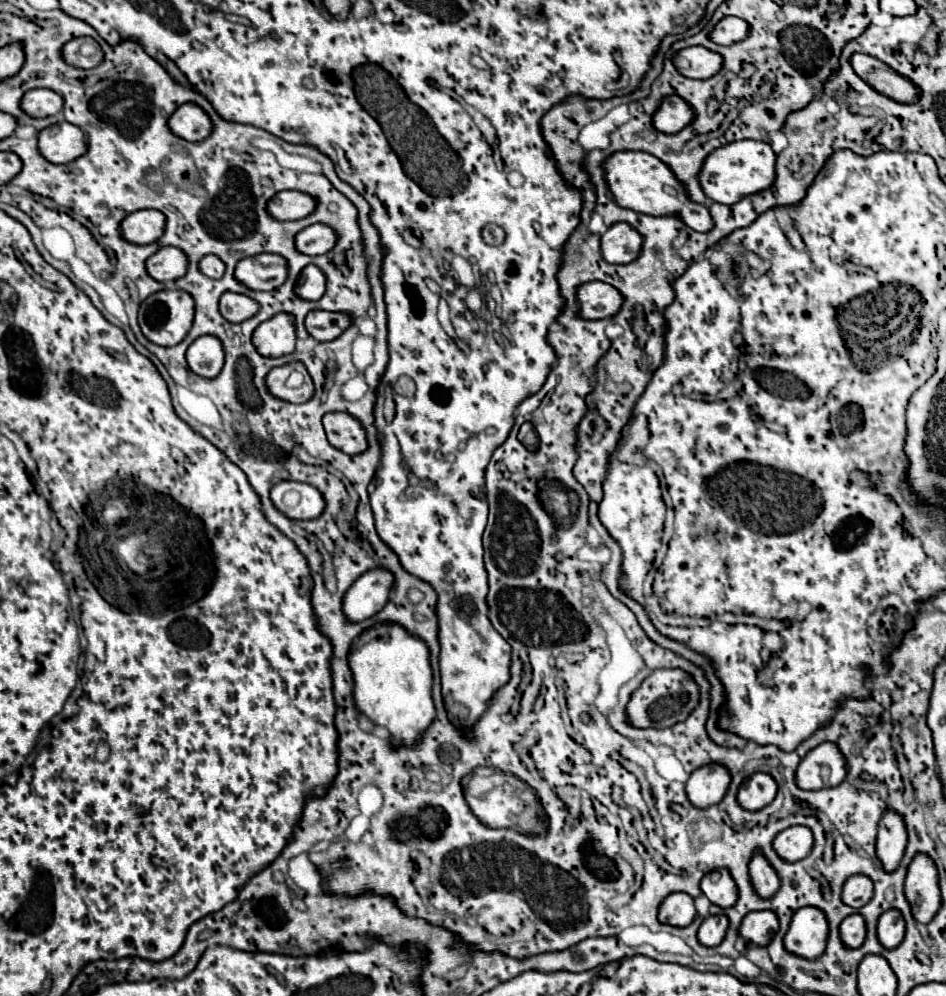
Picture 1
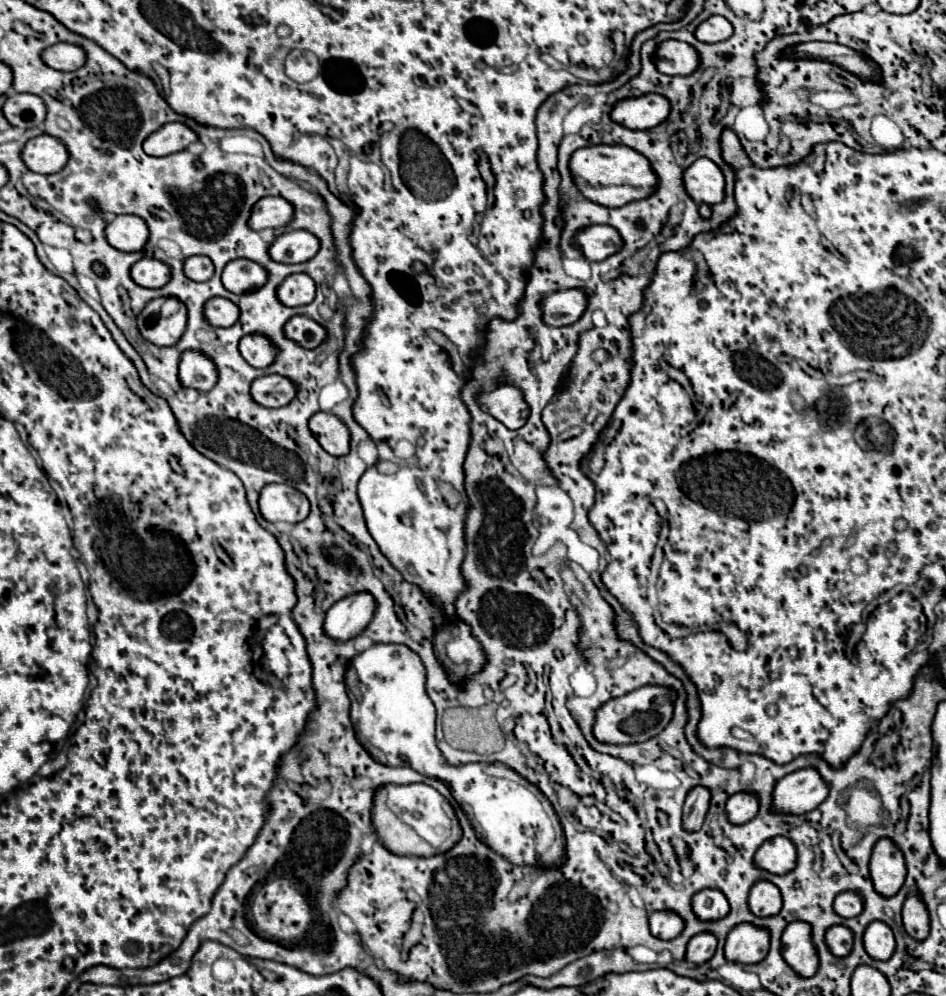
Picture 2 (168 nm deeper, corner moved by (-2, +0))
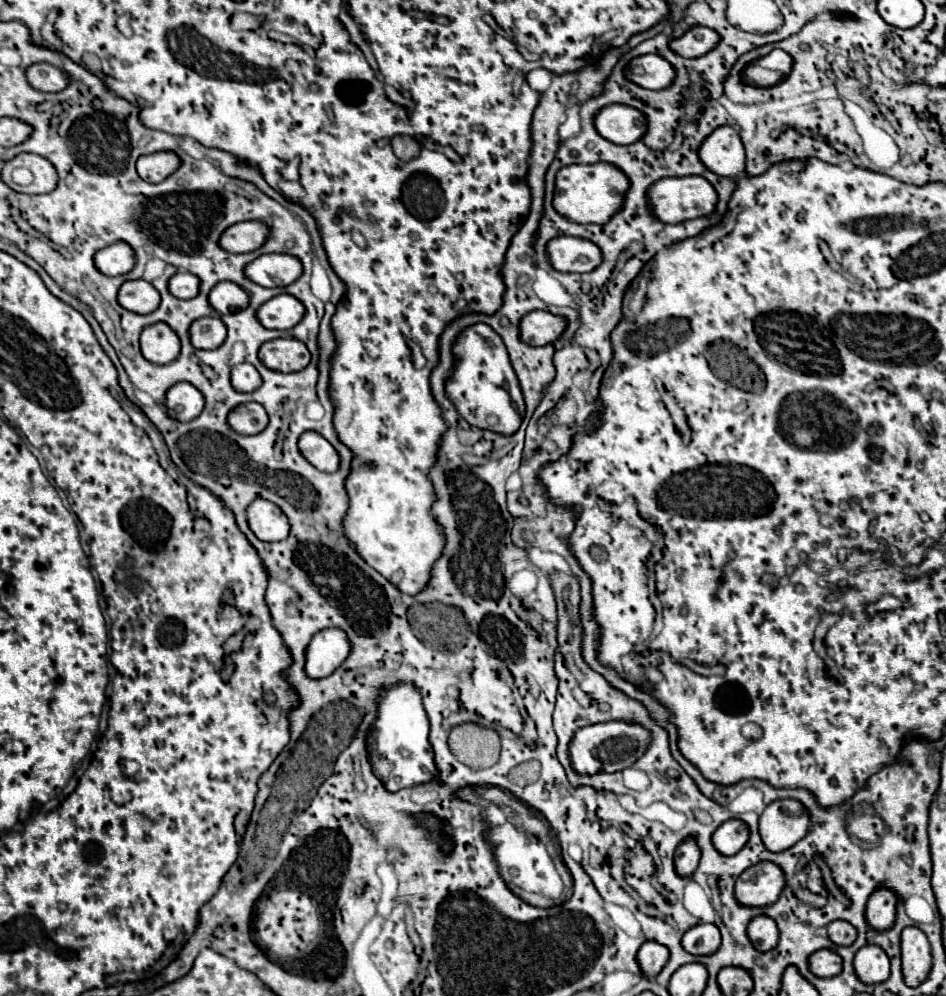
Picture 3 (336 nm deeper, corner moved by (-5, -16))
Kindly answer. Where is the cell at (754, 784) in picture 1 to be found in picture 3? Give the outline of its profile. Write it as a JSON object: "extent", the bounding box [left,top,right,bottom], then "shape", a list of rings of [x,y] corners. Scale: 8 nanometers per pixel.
{"extent":[713,820,749,856],"shape":[[[727,820],[715,830],[713,844],[725,856],[733,856],[739,852],[749,840],[749,826],[743,820]]]}

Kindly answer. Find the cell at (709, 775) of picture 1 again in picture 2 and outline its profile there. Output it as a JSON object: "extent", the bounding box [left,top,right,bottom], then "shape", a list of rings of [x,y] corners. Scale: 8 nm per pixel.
{"extent":[682,786,710,832],"shape":[[[696,786],[686,802],[684,802],[684,812],[682,812],[682,828],[686,832],[698,832],[702,828],[704,816],[708,812],[708,804],[710,804],[710,792],[702,786]]]}

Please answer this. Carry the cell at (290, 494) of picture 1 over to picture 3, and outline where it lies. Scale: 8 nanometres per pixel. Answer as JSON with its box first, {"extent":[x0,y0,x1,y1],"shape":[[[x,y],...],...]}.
{"extent":[247,500,291,542],"shape":[[[253,500],[247,508],[249,528],[263,542],[279,542],[285,540],[291,532],[291,524],[281,508],[269,500]]]}

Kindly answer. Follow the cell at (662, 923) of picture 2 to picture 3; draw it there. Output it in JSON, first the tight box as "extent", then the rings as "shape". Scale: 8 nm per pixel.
{"extent":[637,940,669,976],"shape":[[[647,940],[639,948],[637,960],[639,960],[645,976],[655,976],[667,964],[667,960],[669,960],[669,948],[663,946],[663,944],[659,944],[659,942],[655,942],[655,940]]]}

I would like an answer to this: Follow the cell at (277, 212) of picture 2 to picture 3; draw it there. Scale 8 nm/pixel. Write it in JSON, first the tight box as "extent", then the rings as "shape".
{"extent":[221,222,271,252],"shape":[[[239,222],[227,228],[227,232],[221,236],[221,244],[223,248],[227,248],[227,252],[253,252],[265,244],[269,232],[271,228],[265,222]]]}

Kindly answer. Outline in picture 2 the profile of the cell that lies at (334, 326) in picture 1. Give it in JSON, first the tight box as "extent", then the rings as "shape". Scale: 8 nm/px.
{"extent":[284,316,326,350],"shape":[[[292,316],[288,320],[288,324],[284,324],[284,336],[294,340],[296,344],[300,344],[302,348],[312,350],[318,344],[322,344],[322,340],[326,338],[326,330],[312,318]]]}

